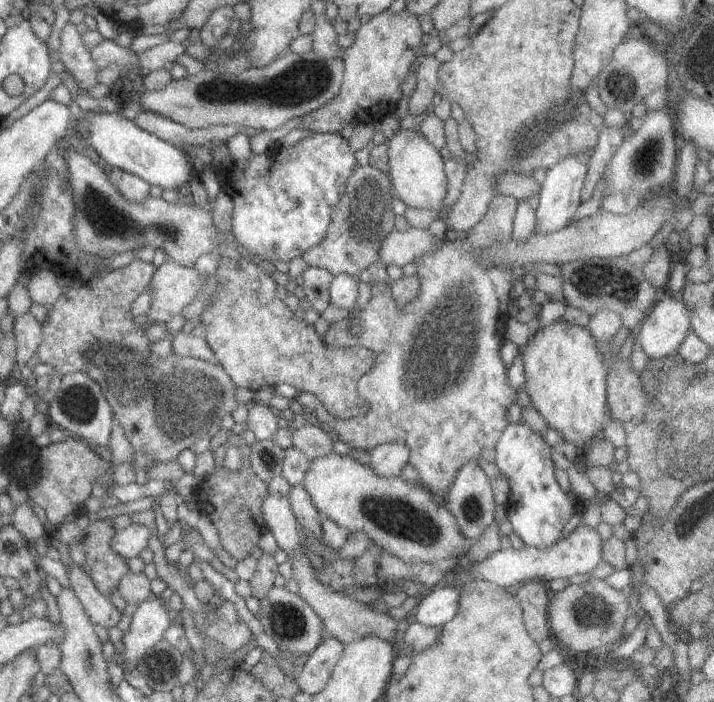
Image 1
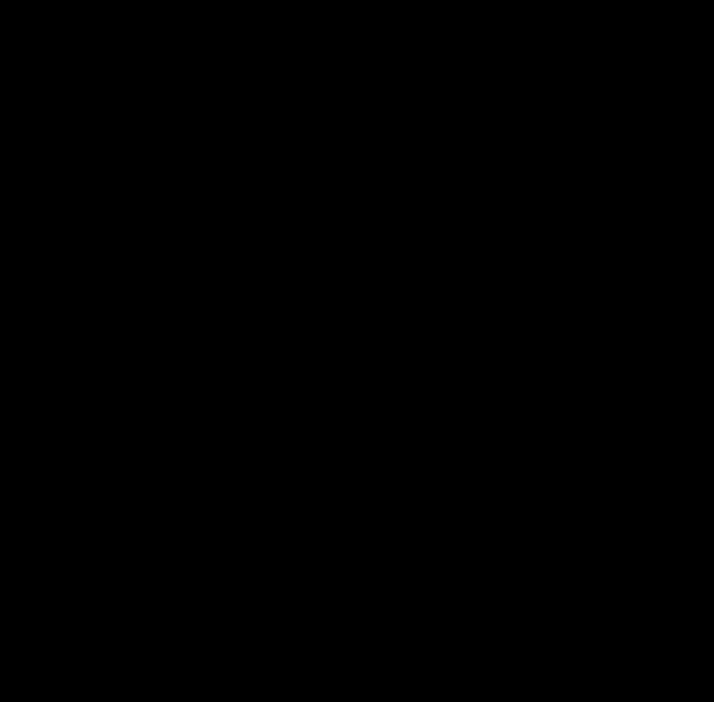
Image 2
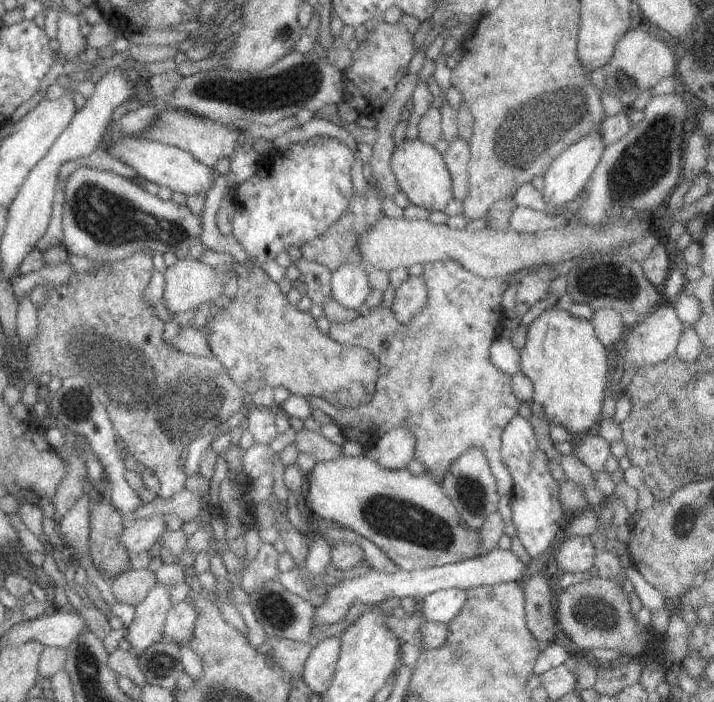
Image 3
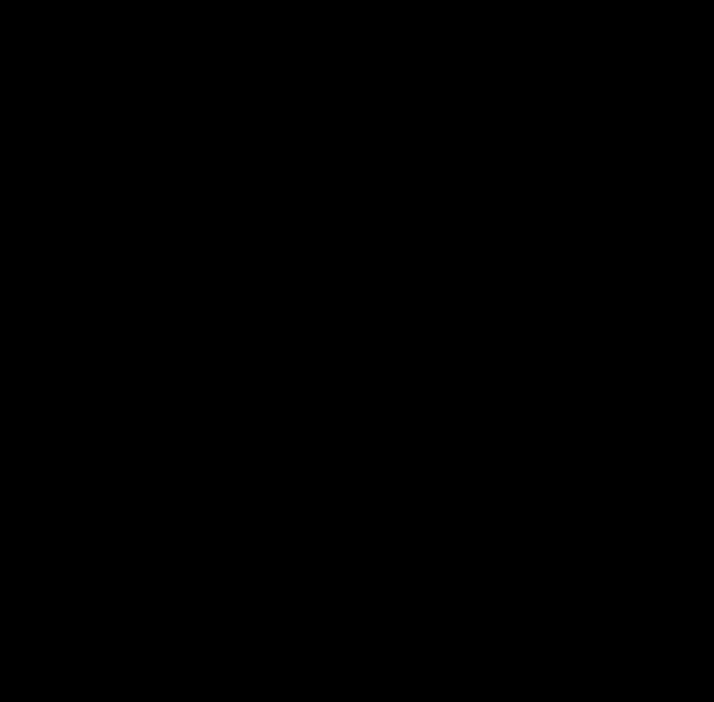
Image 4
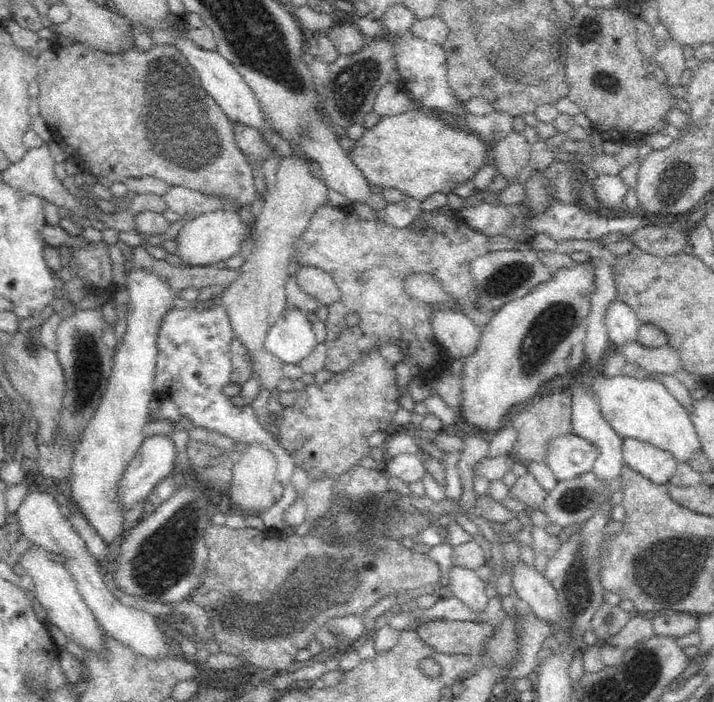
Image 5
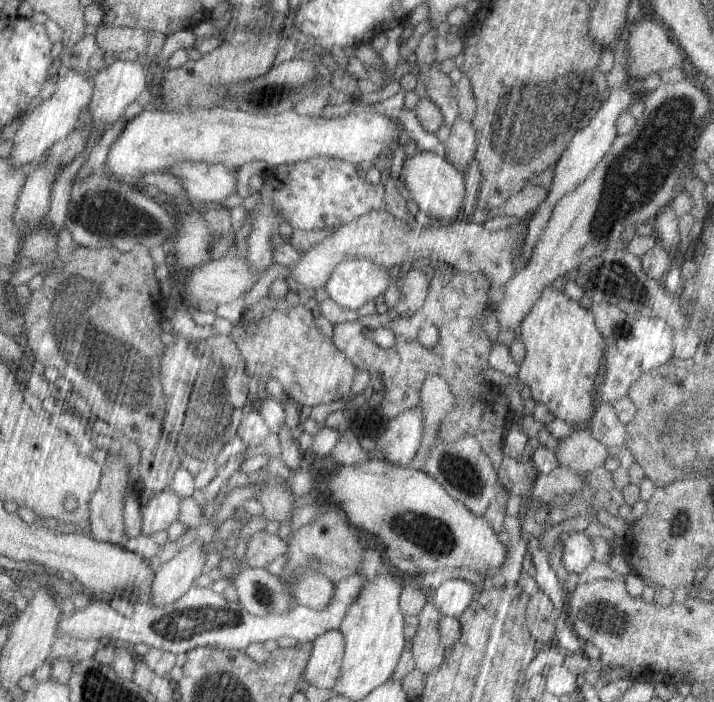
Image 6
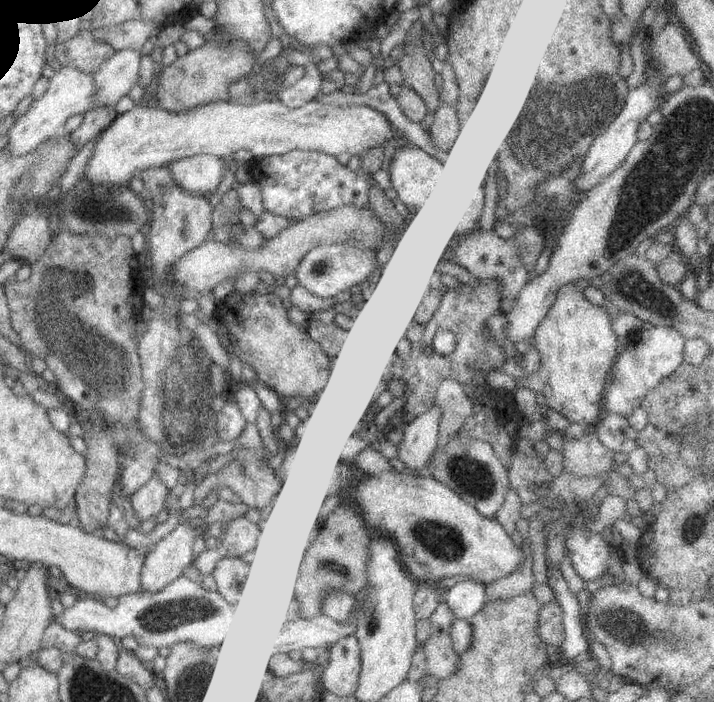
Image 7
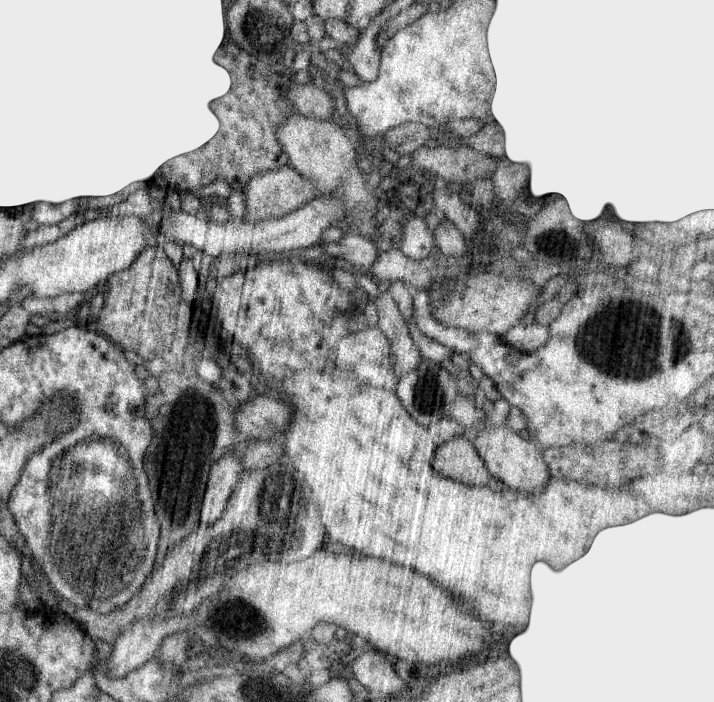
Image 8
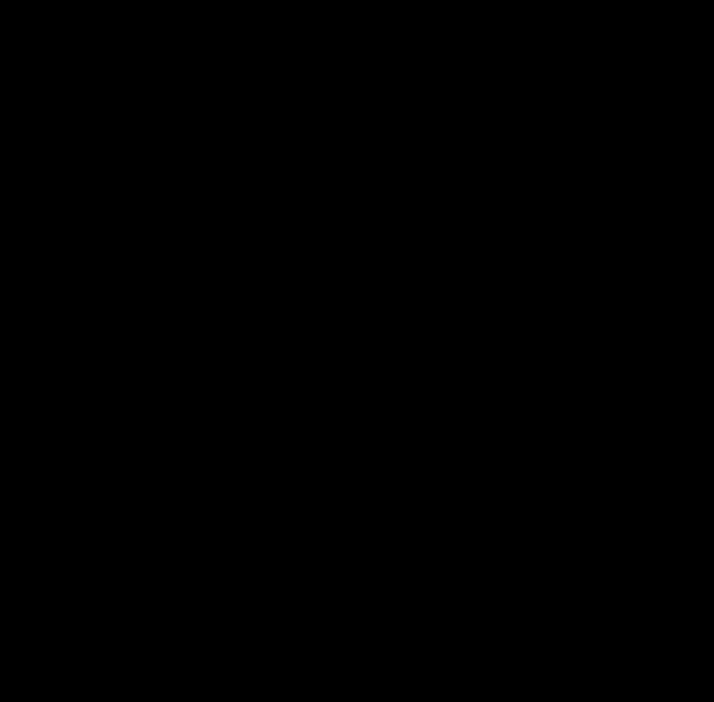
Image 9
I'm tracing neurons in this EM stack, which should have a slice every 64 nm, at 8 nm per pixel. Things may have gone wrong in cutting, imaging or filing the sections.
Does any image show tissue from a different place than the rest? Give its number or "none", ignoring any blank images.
8

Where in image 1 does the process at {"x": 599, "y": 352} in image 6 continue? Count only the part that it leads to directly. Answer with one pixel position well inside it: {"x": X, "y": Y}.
{"x": 563, "y": 377}

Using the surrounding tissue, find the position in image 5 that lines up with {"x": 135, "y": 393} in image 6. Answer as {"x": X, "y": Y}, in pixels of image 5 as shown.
{"x": 342, "y": 576}

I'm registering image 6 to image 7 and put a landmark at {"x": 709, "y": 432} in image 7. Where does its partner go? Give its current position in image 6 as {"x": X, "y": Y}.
{"x": 698, "y": 427}

